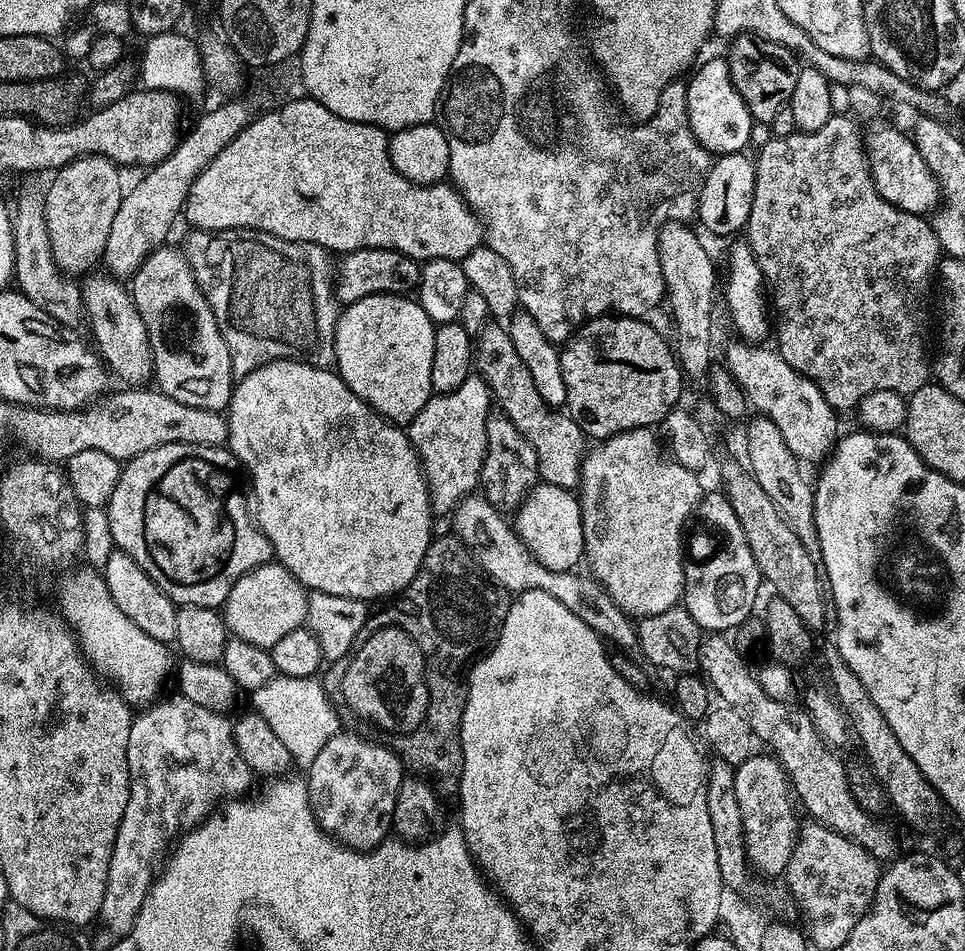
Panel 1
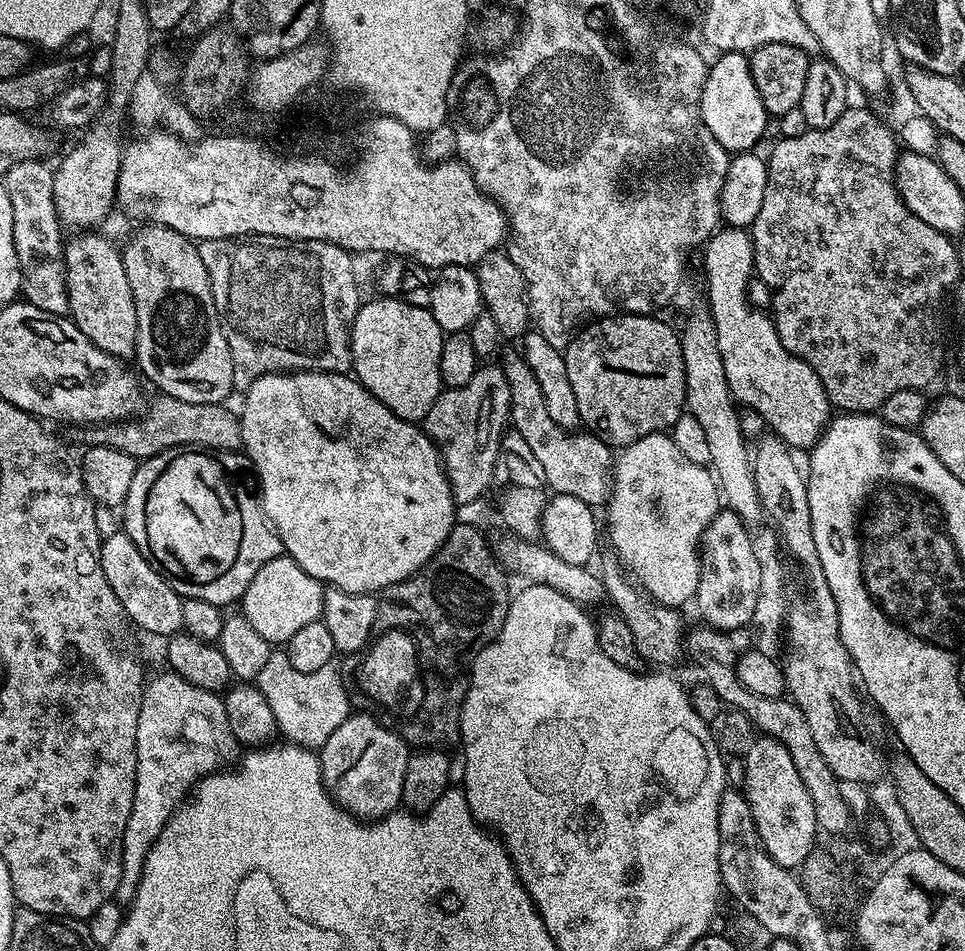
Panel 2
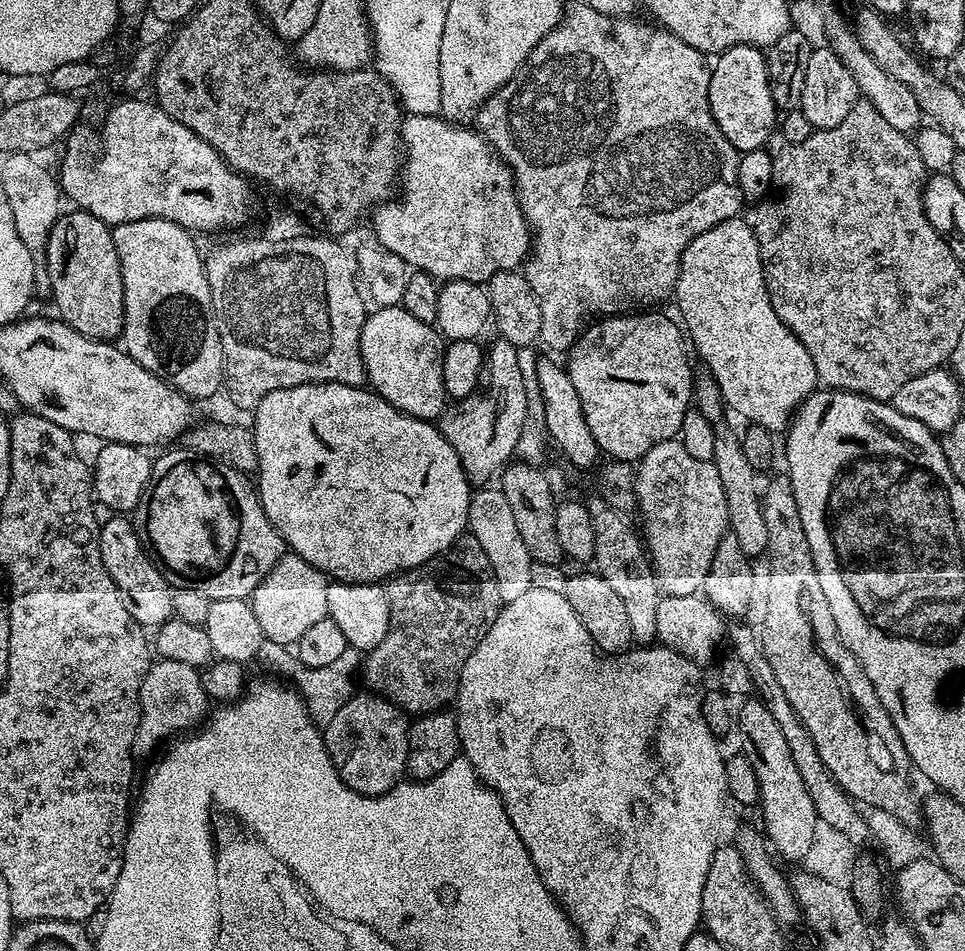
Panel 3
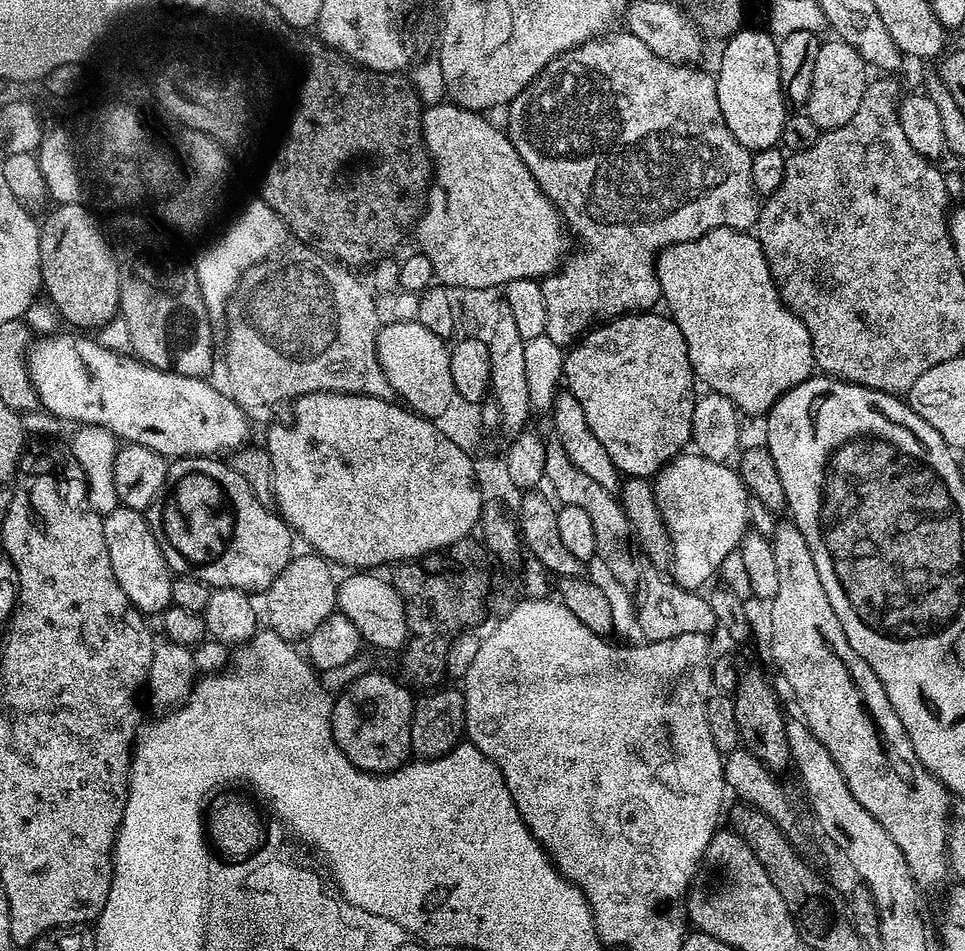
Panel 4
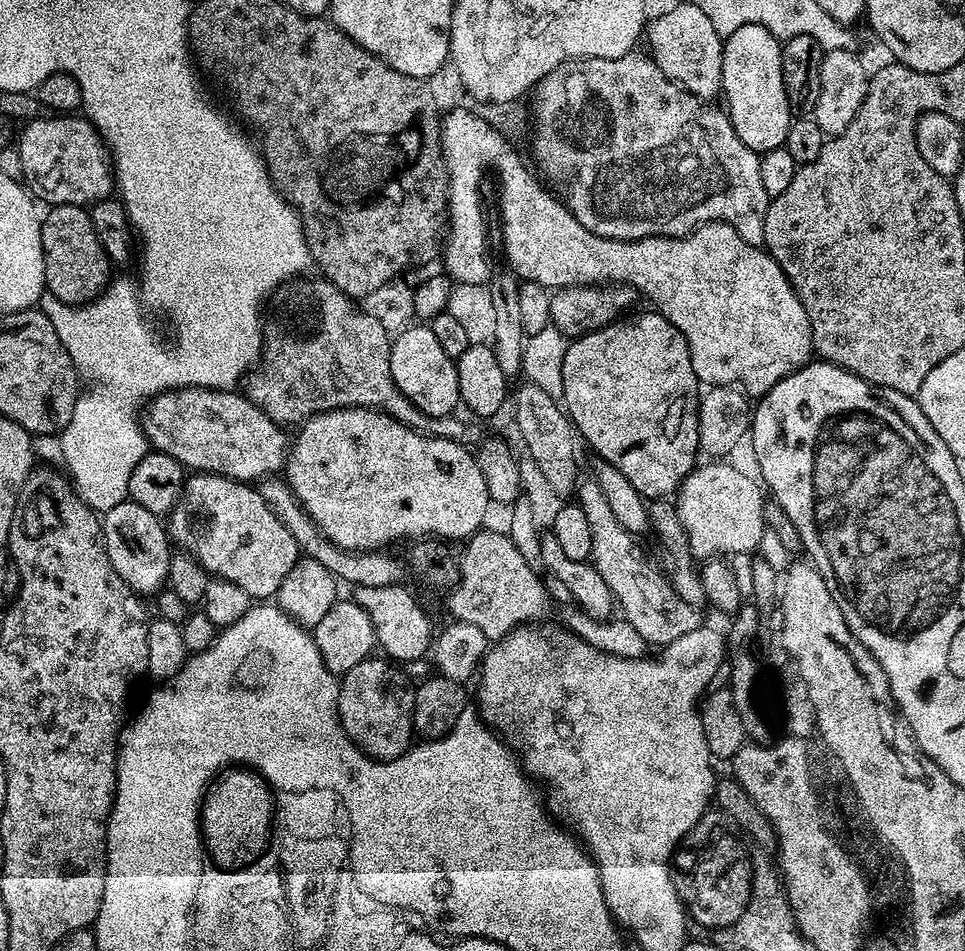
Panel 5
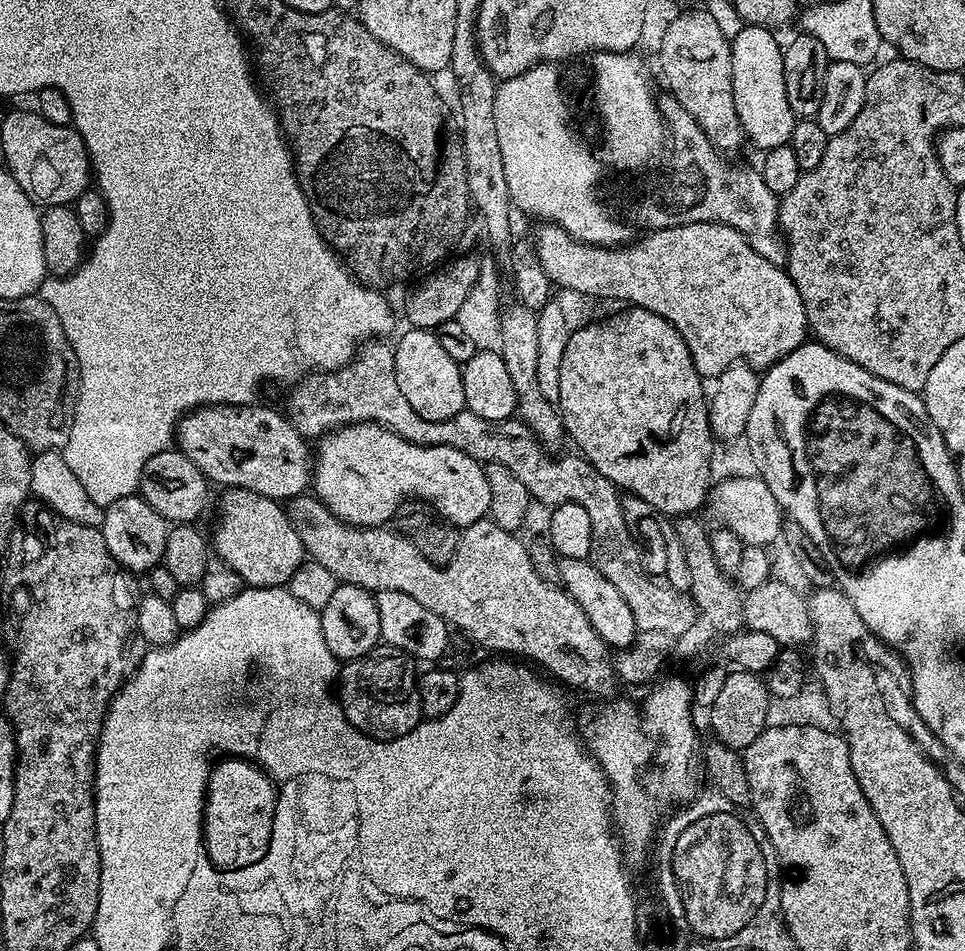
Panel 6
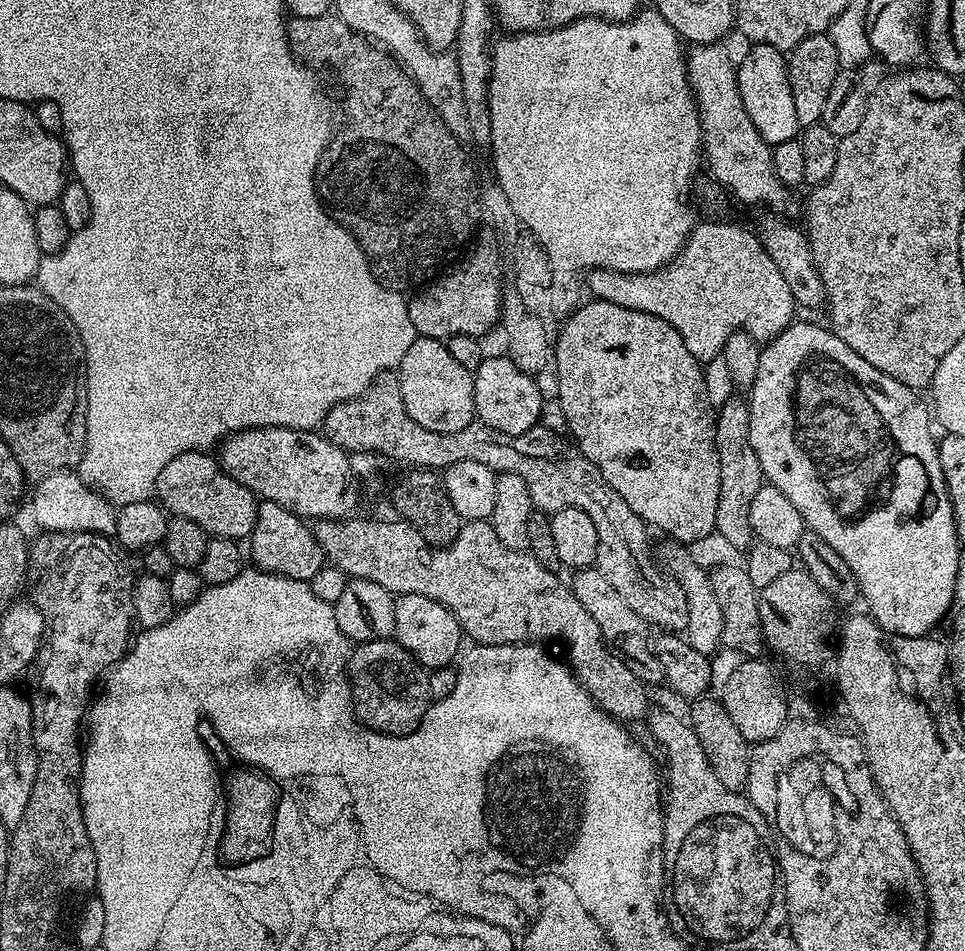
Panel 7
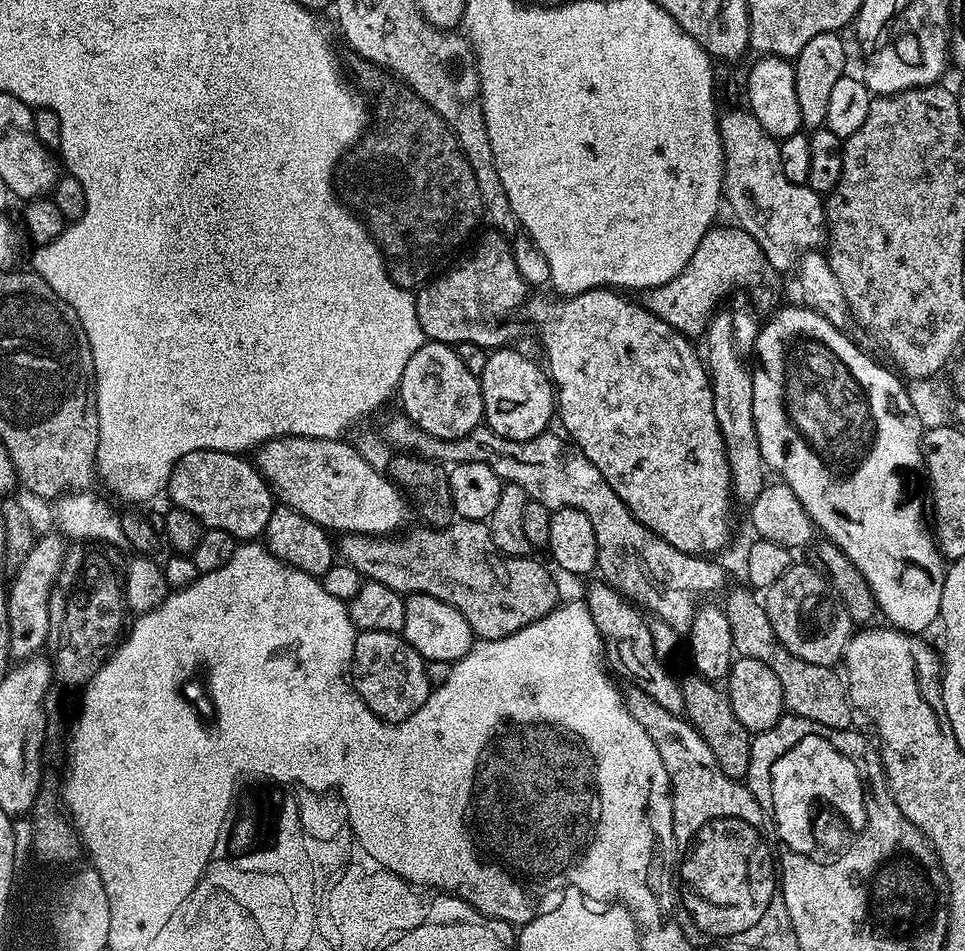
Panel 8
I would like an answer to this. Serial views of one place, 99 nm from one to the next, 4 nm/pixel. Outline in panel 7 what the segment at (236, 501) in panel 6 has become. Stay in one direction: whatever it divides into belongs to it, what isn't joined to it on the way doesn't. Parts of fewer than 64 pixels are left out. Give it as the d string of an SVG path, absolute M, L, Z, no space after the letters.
M260 500L257 503L256 521L250 543L252 543L251 563L264 572L311 582L314 574L318 574L318 570L326 567L326 557L322 546L318 546L315 531L301 517L278 506L278 502Z

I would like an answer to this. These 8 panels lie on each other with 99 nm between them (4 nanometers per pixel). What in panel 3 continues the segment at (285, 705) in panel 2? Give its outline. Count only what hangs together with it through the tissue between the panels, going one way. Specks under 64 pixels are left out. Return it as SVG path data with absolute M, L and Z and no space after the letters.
M266 640L258 648L256 655L258 664L272 670L292 681L293 687L300 693L308 708L309 716L315 723L326 726L334 714L338 712L349 696L353 695L354 674L362 662L361 651L357 648L345 647L342 654L338 654L333 661L324 664L309 664L306 666L285 644Z

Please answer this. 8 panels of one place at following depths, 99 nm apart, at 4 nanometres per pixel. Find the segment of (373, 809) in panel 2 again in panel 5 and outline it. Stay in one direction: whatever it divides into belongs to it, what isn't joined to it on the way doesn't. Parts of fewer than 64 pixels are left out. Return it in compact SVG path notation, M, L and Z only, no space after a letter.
M387 659L360 660L349 672L343 673L338 684L336 705L340 711L340 725L356 747L373 760L393 760L407 752L413 743L412 711L415 694L410 682L399 672L395 663Z

